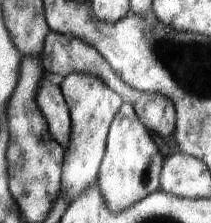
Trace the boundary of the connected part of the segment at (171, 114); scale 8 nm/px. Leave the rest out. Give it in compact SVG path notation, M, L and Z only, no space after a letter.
M139 93L134 100L142 122L150 130L172 136L177 131L177 104L167 96L161 94Z

